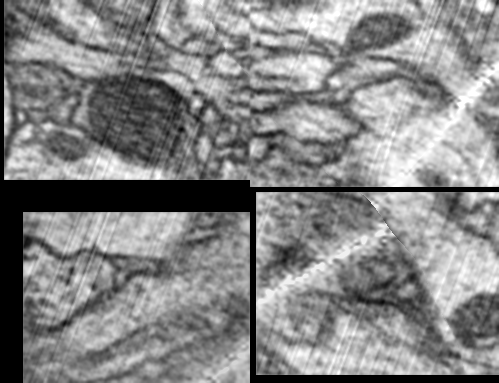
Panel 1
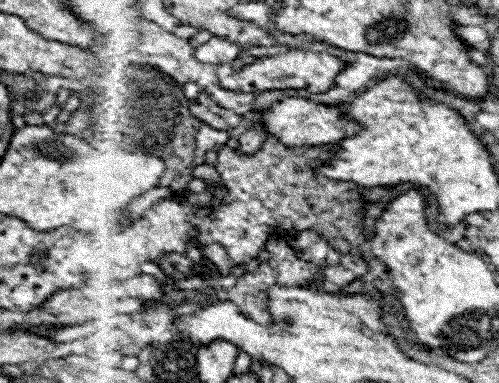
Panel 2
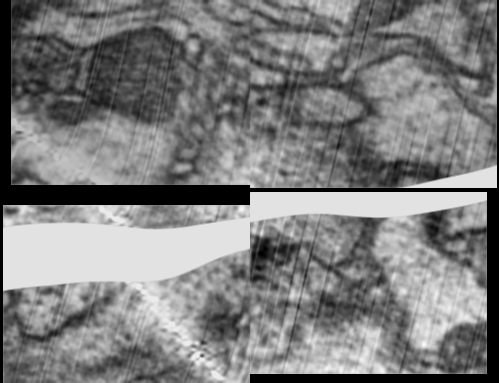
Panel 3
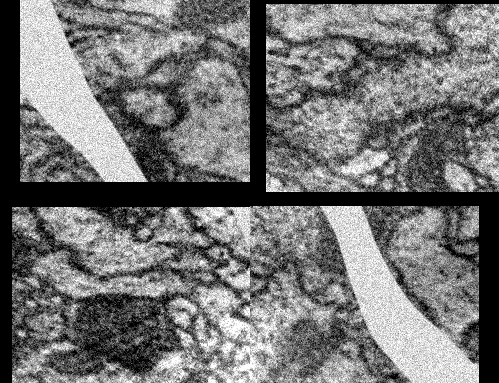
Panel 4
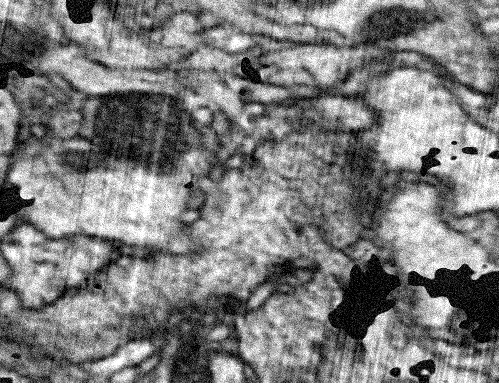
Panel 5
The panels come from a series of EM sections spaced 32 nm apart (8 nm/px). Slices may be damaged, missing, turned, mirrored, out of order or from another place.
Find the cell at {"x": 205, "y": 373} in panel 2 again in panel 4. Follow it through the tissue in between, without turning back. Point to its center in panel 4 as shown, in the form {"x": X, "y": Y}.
{"x": 460, "y": 180}

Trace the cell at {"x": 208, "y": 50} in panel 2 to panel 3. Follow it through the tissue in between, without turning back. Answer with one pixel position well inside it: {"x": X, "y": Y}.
{"x": 227, "y": 8}

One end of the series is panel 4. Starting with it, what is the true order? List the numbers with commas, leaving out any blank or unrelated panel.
4, 5, 3, 1, 2

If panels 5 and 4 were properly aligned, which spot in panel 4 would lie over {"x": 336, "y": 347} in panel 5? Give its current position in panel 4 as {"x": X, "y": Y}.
{"x": 284, "y": 358}

